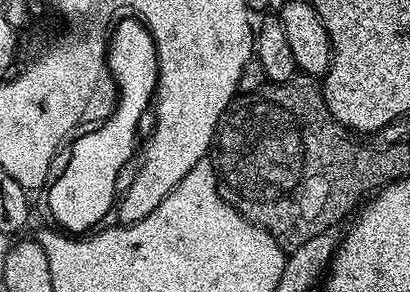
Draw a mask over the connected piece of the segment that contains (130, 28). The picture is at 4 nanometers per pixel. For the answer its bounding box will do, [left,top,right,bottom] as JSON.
[47,17,160,235]

